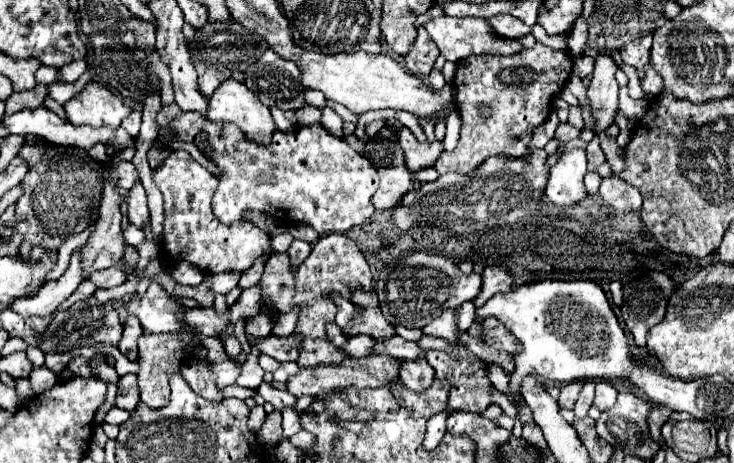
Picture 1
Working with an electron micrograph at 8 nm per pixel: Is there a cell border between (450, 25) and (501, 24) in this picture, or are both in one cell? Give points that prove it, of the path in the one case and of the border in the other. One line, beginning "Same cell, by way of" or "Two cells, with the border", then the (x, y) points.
Two cells, with the border (487, 19), (488, 24), (492, 29), (492, 32), (494, 32), (496, 36), (499, 36), (503, 39), (514, 40)

